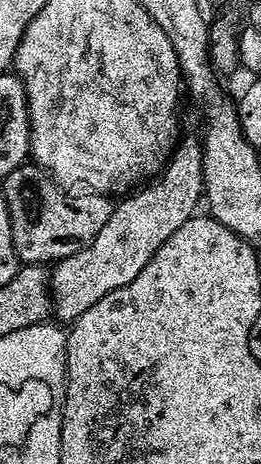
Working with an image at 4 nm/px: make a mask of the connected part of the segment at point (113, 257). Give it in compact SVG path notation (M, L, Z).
M182 136L169 154L164 169L144 187L130 192L114 204L111 219L103 223L99 235L95 235L95 239L91 239L83 251L65 257L52 266L52 312L56 320L72 323L76 317L83 315L83 311L87 311L87 307L99 303L103 295L111 295L111 291L127 287L127 283L131 283L131 279L135 279L135 275L139 275L139 271L151 263L155 251L159 251L159 247L163 247L163 243L167 243L167 239L171 239L171 235L175 235L175 231L179 231L187 219L195 216L204 192L200 140L196 136Z

